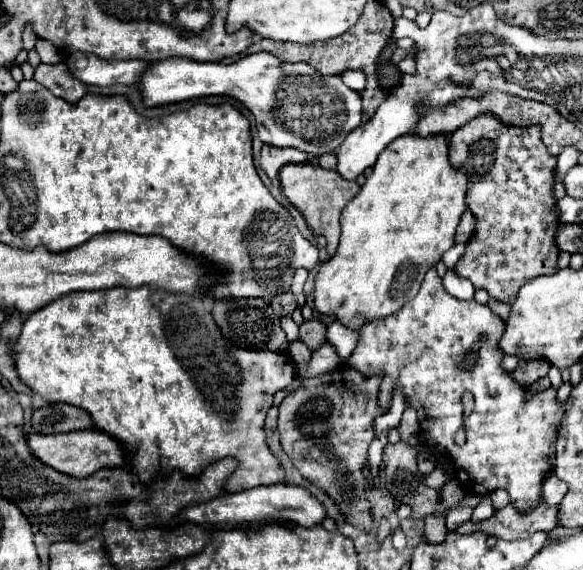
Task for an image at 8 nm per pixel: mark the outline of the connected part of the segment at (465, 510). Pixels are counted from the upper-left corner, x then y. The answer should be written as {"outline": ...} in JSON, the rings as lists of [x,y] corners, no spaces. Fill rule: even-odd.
{"outline":[[[457,504],[457,506],[453,506],[453,508],[449,508],[447,510],[447,514],[445,514],[445,520],[447,520],[447,530],[455,530],[459,524],[463,524],[463,522],[467,522],[467,518],[471,518],[471,514],[473,514],[473,508],[469,508],[467,504]]]}

